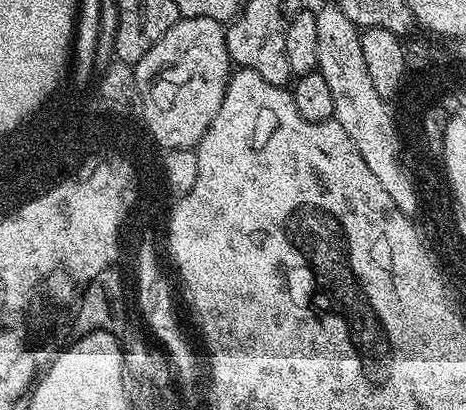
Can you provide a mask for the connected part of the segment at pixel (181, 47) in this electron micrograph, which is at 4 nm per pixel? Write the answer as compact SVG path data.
M180 18L164 38L138 63L138 81L146 102L146 116L158 140L168 148L194 148L204 138L216 110L224 102L232 75L223 21L212 18Z

